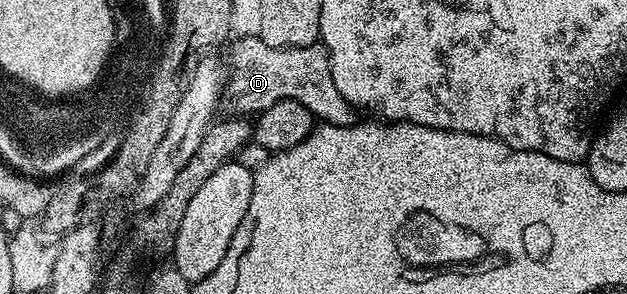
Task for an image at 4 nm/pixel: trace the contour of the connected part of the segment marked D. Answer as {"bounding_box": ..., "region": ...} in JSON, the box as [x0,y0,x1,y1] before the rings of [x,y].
{"bounding_box":[222,35,358,126],"region":[[[259,35],[242,37],[232,48],[232,64],[230,60],[228,83],[224,86],[222,97],[223,107],[232,111],[229,113],[244,118],[249,115],[247,112],[262,113],[279,100],[302,102],[313,118],[326,124],[346,126],[358,120],[357,109],[346,102],[346,98],[338,94],[338,86],[334,86],[328,52],[323,44],[317,42],[305,48],[275,48],[266,46]]]}

